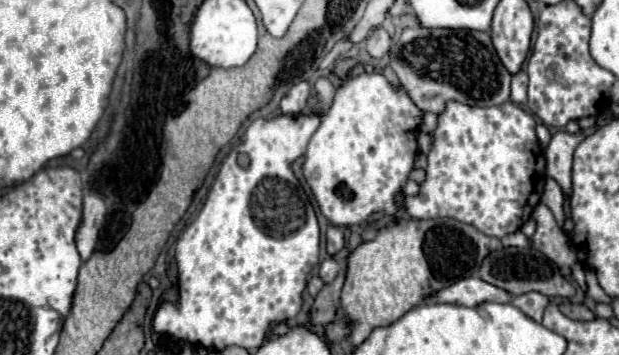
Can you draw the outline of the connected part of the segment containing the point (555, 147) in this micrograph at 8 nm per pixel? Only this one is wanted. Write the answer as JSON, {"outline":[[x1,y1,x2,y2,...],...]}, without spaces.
{"outline":[[597,125,589,129,579,129,577,133,559,131,551,137,551,143,545,149,545,161,547,161,547,177,553,177,563,193,571,193,571,163,573,163,573,151,575,147,589,135,597,131]]}

